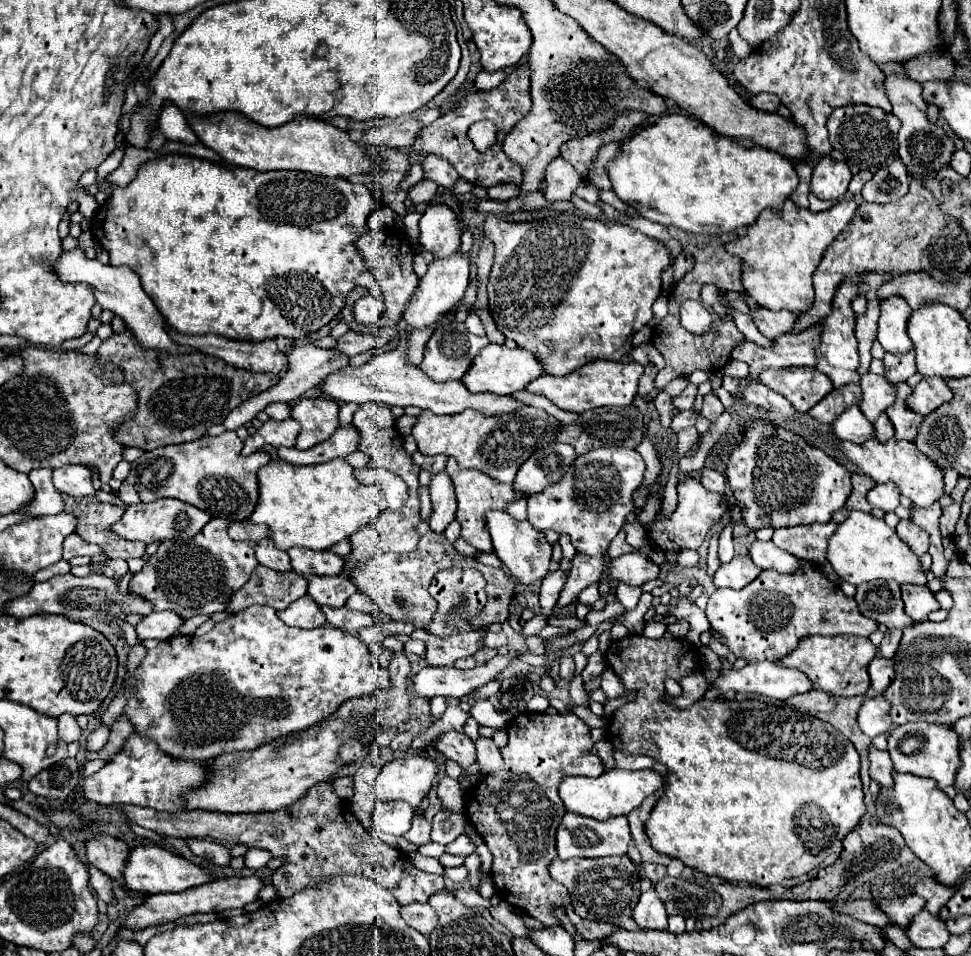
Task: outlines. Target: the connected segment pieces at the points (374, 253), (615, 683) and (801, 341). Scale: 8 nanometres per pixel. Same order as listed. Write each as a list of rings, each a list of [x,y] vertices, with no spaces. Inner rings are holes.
[[[392,228],[392,230],[376,230],[376,232],[374,230],[368,230],[366,234],[362,234],[354,242],[354,246],[364,256],[366,266],[372,270],[374,278],[382,286],[382,294],[384,294],[384,302],[386,302],[386,314],[382,316],[380,324],[376,324],[376,328],[378,330],[384,330],[388,326],[396,326],[398,320],[400,320],[400,316],[402,316],[402,310],[404,310],[406,302],[410,300],[410,296],[414,294],[414,290],[418,286],[418,276],[416,276],[414,268],[412,268],[414,252],[412,252],[410,240],[398,228]],[[384,232],[398,232],[398,234],[384,234]]]
[[[606,668],[602,674],[602,690],[606,692],[608,698],[620,698],[624,694],[622,680],[610,668]]]
[[[820,326],[808,328],[802,334],[782,334],[774,340],[772,348],[762,348],[744,340],[732,350],[732,358],[746,362],[750,366],[750,378],[758,380],[764,368],[816,366],[816,344],[820,344]]]

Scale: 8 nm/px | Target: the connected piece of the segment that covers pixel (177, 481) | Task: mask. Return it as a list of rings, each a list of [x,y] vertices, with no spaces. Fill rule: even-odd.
[[[224,432],[216,438],[200,438],[176,446],[162,446],[146,452],[132,464],[128,482],[138,490],[142,502],[154,502],[158,498],[178,498],[192,504],[214,518],[226,518],[230,522],[248,520],[258,500],[256,472],[272,458],[268,452],[254,452],[242,456],[242,440],[236,432]],[[162,460],[162,464],[158,462]],[[172,470],[172,472],[168,472]]]

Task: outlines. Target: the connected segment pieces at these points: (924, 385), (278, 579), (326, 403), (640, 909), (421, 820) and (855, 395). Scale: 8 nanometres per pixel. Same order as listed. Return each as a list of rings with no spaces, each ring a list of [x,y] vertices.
[[[932,376],[920,380],[920,384],[906,398],[906,406],[920,416],[928,416],[936,408],[940,408],[940,404],[946,404],[950,400],[952,400],[952,392],[946,386],[946,382],[940,380],[938,376]]]
[[[256,566],[244,588],[240,588],[240,592],[234,592],[226,612],[240,612],[254,604],[284,610],[306,594],[306,586],[306,578],[296,572],[282,574],[266,566]]]
[[[302,398],[298,400],[290,416],[300,422],[300,434],[296,438],[298,450],[308,450],[328,440],[338,428],[338,402],[330,398]]]
[[[648,888],[646,892],[642,892],[638,906],[634,908],[634,920],[636,924],[644,930],[666,930],[668,928],[668,914],[664,904],[660,902],[660,898],[656,896],[654,888]]]
[[[414,816],[412,818],[412,828],[404,834],[404,838],[416,846],[422,846],[426,842],[430,842],[430,824],[424,816]]]
[[[848,384],[842,388],[832,390],[824,400],[808,411],[808,414],[822,424],[832,424],[840,412],[844,412],[850,406],[858,406],[862,400],[862,392],[858,384]]]

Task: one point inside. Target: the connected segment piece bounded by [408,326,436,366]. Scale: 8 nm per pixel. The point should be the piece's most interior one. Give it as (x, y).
(417, 340)

